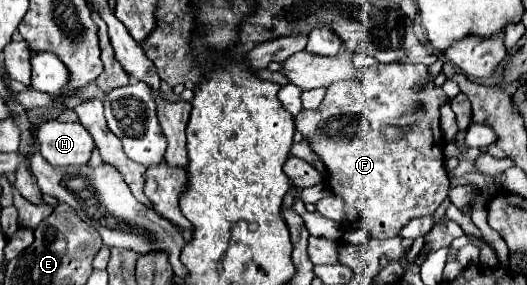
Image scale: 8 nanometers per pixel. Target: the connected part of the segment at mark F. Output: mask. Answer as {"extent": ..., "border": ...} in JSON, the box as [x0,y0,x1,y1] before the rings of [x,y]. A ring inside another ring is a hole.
{"extent":[294,63,450,237],"border":[[[378,63],[370,65],[362,71],[358,79],[352,81],[336,81],[328,85],[326,97],[322,99],[316,111],[300,111],[294,119],[296,129],[308,139],[314,151],[324,161],[330,179],[338,181],[338,191],[334,195],[344,201],[345,217],[340,221],[342,227],[362,225],[372,237],[396,237],[402,227],[408,225],[410,219],[432,215],[438,205],[446,199],[450,181],[448,171],[444,167],[442,153],[442,135],[440,135],[440,107],[448,101],[442,87],[430,81],[430,73],[426,65],[406,65],[406,63]],[[416,103],[424,105],[422,115],[410,115],[416,109]],[[382,125],[412,125],[410,133],[400,141],[384,141],[380,137]],[[347,213],[356,213],[360,219],[353,222]]]}

